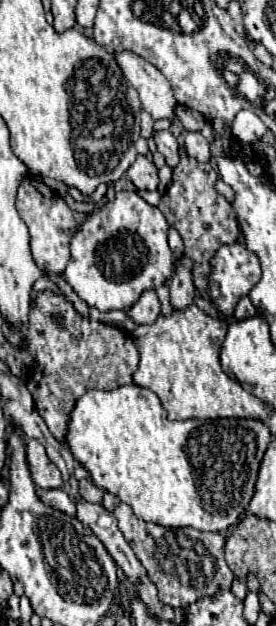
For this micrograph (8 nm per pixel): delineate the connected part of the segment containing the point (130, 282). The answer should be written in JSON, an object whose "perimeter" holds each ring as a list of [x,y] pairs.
{"perimeter":[[[121,191],[115,201],[91,213],[71,239],[71,261],[63,273],[73,291],[99,311],[129,311],[145,289],[165,285],[173,271],[173,255],[167,245],[169,223],[163,213],[135,191]]]}

